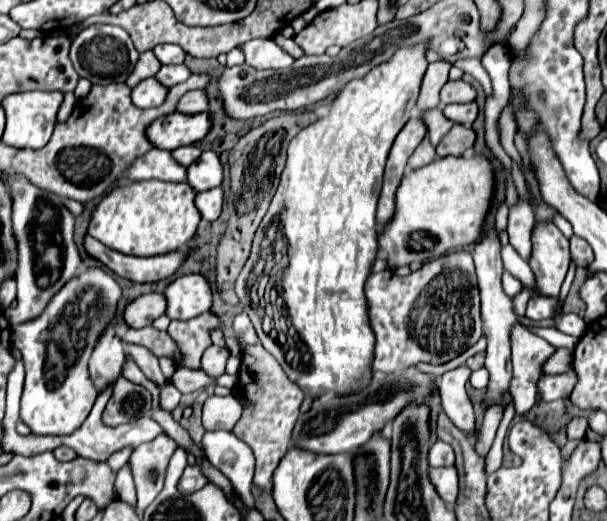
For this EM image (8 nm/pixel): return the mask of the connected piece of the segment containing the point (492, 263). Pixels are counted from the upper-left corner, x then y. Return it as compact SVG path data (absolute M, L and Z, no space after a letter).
M488 229L484 237L474 245L472 257L476 263L476 275L478 275L478 289L480 289L480 313L482 313L482 327L484 337L488 341L486 345L486 369L490 371L490 383L488 383L488 401L486 405L500 403L500 393L508 391L510 385L510 331L520 321L514 313L510 297L504 293L500 277L504 273L502 259L500 259L500 241L494 233L494 229Z

